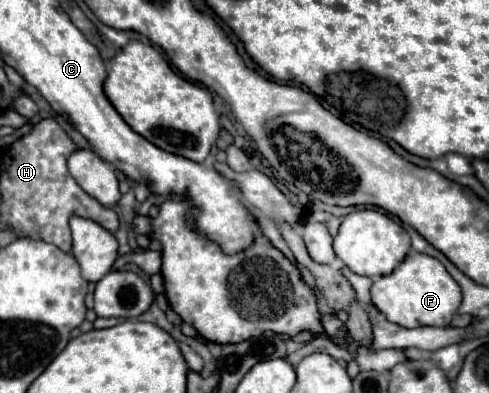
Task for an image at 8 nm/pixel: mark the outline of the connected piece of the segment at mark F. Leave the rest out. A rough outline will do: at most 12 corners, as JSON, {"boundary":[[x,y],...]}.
{"boundary":[[409,252],[371,288],[405,328],[449,326],[461,286],[437,258]]}

